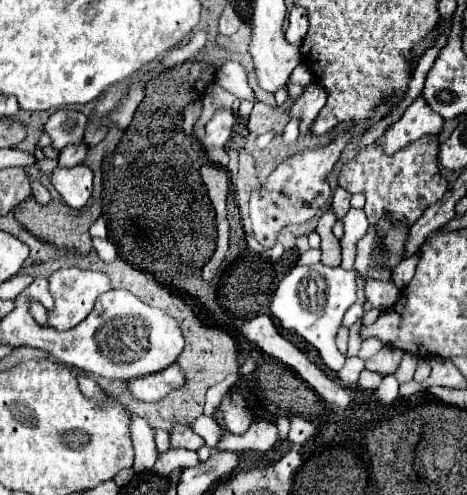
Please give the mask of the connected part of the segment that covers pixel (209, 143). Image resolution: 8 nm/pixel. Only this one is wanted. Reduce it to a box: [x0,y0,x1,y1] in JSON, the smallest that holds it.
[202,109,236,149]

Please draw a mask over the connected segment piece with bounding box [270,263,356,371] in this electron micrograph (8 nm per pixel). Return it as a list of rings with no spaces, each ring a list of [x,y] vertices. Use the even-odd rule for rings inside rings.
[[[322,263],[312,267],[294,267],[278,285],[270,311],[280,321],[284,329],[296,331],[310,345],[320,351],[320,357],[332,371],[340,371],[344,365],[344,355],[336,349],[334,337],[342,325],[342,317],[348,307],[356,301],[356,283],[350,271],[342,267],[326,267]]]

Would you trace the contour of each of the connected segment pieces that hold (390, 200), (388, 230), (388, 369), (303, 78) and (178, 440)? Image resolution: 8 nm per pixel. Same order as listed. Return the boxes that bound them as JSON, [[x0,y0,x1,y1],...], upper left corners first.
[[338,137,448,225],[356,219,410,283],[365,345,404,376],[290,65,312,89],[168,423,205,451]]

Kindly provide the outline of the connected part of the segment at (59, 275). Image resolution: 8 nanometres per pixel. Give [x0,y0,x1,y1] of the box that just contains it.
[48,267,112,331]

